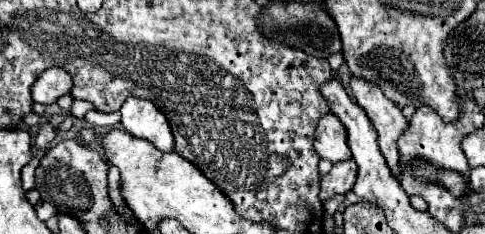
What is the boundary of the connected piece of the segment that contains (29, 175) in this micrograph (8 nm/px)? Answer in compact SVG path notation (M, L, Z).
M31 162L21 172L21 180L23 180L23 188L25 190L33 190L35 188L35 166L37 166L37 162Z

